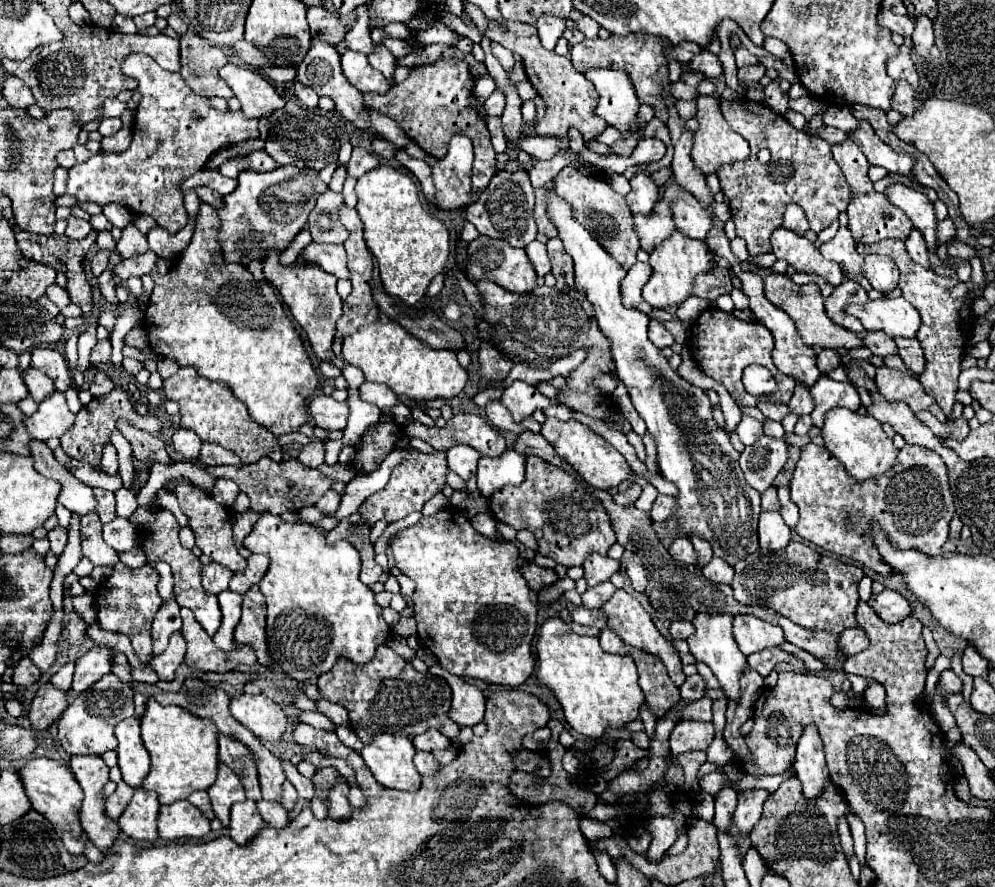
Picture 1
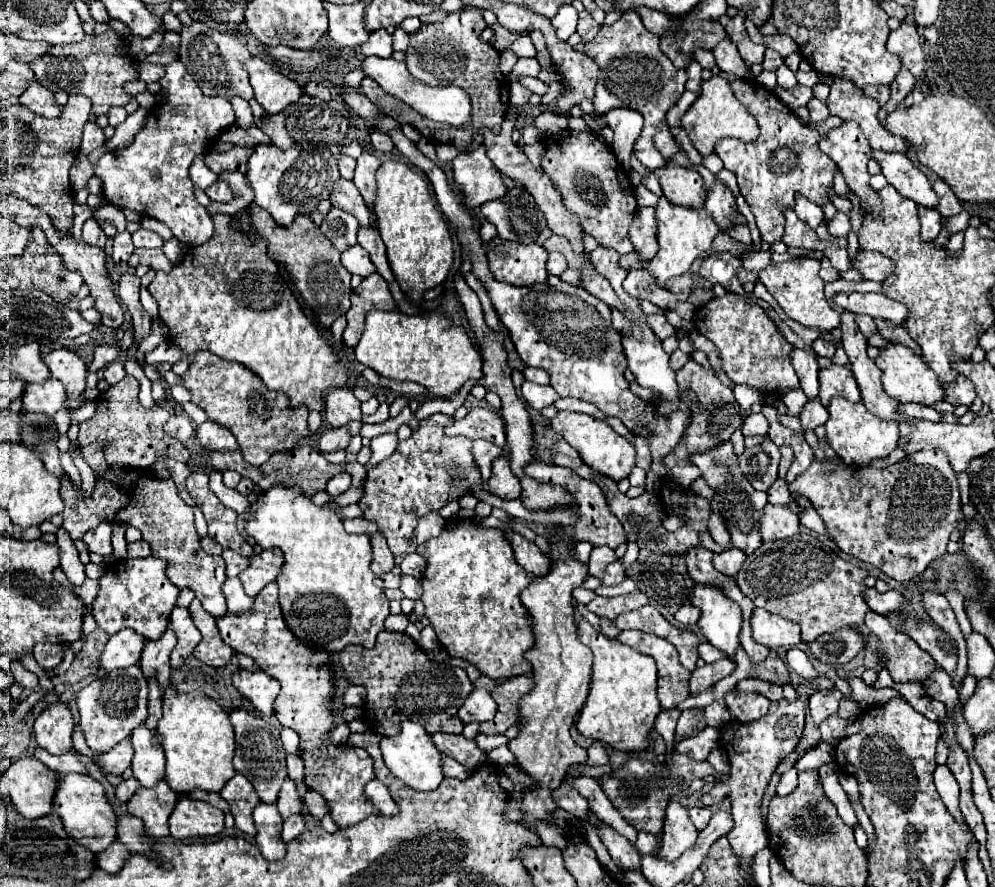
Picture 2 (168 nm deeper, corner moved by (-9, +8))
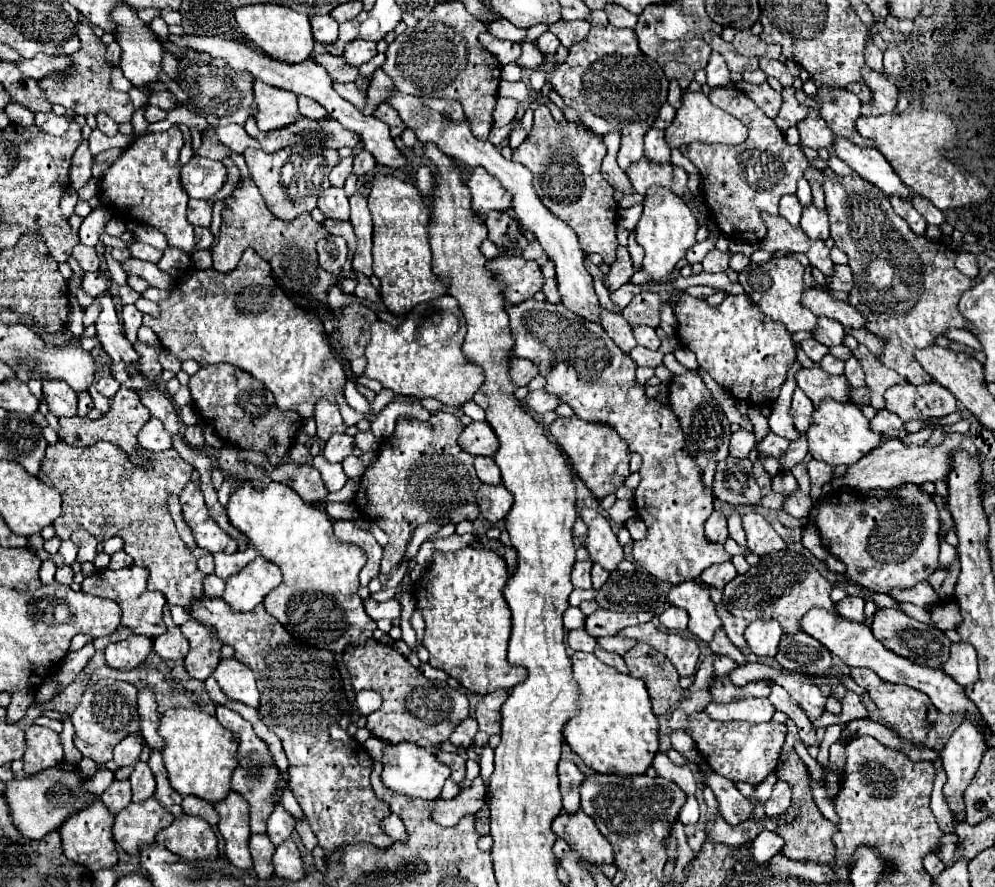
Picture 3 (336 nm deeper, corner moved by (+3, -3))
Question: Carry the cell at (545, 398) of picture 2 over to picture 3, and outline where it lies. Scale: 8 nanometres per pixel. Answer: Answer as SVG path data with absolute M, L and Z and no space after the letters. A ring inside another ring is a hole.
M544 389L530 391L522 403L524 403L524 407L526 407L530 413L534 413L534 415L544 415L544 413L554 411L554 409L558 407L558 401L552 399L552 395L546 393Z

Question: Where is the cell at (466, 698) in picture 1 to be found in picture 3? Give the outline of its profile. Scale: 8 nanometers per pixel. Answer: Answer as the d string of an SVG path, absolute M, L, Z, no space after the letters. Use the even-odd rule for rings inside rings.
M466 717L466 719L460 721L458 727L454 729L454 733L452 733L452 737L450 737L450 743L468 749L468 747L472 745L472 737L476 735L476 731L478 731L476 719L474 719L474 717Z

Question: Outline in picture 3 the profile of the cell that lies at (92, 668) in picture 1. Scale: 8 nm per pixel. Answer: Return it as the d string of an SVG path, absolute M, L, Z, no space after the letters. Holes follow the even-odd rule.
M132 635L132 637L126 637L124 641L110 643L104 653L106 653L108 667L130 671L148 657L150 649L152 649L152 641L148 641L148 637Z

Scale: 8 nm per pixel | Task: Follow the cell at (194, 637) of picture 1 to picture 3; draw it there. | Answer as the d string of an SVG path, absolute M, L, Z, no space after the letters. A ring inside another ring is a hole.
M186 621L182 627L184 637L190 643L190 651L184 659L186 671L200 681L206 681L214 669L220 663L220 641L216 641L216 637L212 633L208 633L208 629L204 629L204 625L200 625L200 621Z

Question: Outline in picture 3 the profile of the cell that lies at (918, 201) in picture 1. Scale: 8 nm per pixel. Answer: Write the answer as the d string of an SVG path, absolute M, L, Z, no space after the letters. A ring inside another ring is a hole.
M840 137L836 139L834 153L846 165L850 165L862 179L876 185L884 195L888 197L898 195L900 199L908 201L910 197L908 187L900 181L900 177L896 177L896 173L890 169L890 163L884 159L884 155L878 149L864 149Z

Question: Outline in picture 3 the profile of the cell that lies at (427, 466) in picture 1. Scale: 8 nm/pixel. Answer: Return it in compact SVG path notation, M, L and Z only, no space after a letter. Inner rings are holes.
M446 411L432 413L432 417L428 421L400 417L396 421L394 435L388 437L380 445L378 461L362 475L362 483L356 491L356 505L370 521L374 521L390 537L388 545L384 547L380 573L388 575L390 571L394 571L398 567L398 563L404 559L406 545L410 541L410 531L414 531L420 523L436 521L436 523L444 525L444 523L460 523L464 519L474 521L478 517L480 509L476 503L476 491L480 487L480 479L476 477L474 465L472 465L474 457L470 453L462 451L456 443L462 429L464 427L460 425L460 419Z

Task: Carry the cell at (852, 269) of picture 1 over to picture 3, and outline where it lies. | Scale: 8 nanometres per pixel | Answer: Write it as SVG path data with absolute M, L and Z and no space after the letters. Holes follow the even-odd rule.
M810 205L810 207L804 209L800 227L802 227L802 231L804 231L810 239L826 241L826 239L830 237L830 231L828 231L828 215L826 215L826 211L816 209L814 205Z

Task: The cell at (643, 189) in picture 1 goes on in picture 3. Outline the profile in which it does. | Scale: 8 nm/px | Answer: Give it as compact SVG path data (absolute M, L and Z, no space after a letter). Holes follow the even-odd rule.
M614 25L592 27L588 37L582 43L572 45L568 51L568 59L554 71L546 73L550 75L548 81L562 95L566 105L580 113L580 119L588 129L594 129L598 121L620 123L622 145L618 151L618 165L628 169L632 163L646 157L642 141L644 133L652 127L660 107L666 103L668 79L664 77L662 67L650 57L644 57L632 29L618 29ZM598 107L604 111L598 111ZM596 113L604 115L594 119Z

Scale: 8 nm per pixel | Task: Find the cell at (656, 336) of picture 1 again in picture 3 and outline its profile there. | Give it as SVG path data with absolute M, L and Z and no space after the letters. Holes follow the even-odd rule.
M640 325L640 327L632 327L634 331L634 337L640 345L648 347L648 349L658 349L660 347L660 339L656 337L656 331L648 325Z

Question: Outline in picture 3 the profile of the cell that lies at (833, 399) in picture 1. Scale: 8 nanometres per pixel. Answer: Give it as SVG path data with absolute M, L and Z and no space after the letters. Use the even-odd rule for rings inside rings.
M818 365L812 369L800 369L796 373L796 383L812 399L814 407L820 407L824 397L832 397L842 403L848 401L848 379L844 375L828 375Z

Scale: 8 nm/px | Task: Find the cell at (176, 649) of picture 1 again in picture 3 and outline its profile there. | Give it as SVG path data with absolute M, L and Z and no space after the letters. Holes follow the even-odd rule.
M168 603L163 609L163 620L168 627L168 631L160 637L156 637L154 641L154 651L162 657L162 659L184 659L188 653L188 641L186 637L180 633L180 627L172 623L172 616Z

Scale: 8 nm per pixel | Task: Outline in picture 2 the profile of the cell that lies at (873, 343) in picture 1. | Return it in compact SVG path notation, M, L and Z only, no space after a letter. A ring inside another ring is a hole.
M854 314L854 318L856 318L856 324L858 324L858 328L862 330L862 334L866 338L876 332L876 324L874 324L874 320L870 316L866 316L866 314Z

